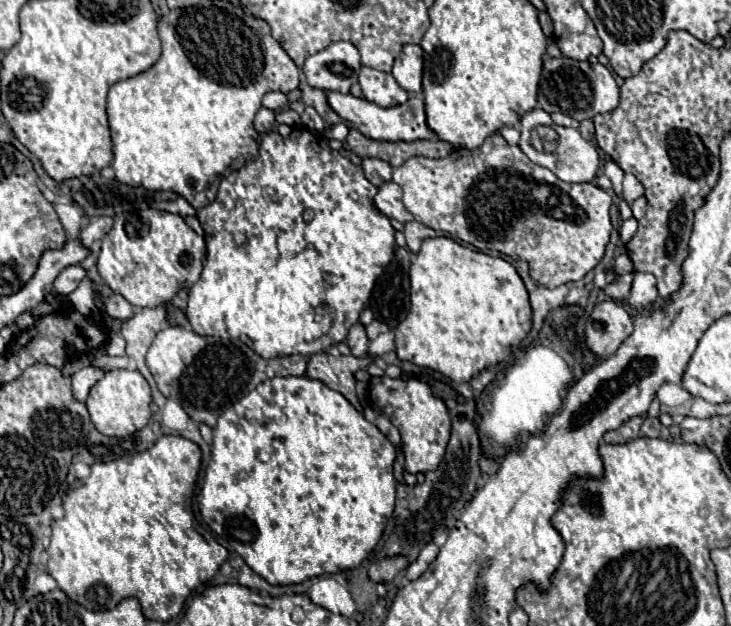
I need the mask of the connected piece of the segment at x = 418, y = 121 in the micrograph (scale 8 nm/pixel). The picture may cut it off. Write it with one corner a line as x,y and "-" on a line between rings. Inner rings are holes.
336,91
326,93
330,107
342,117
348,119
350,123
356,125
356,129
370,137
370,139
380,139
380,141
418,141
418,139
434,139
434,131
426,123
426,111
424,111
424,99
422,97
410,97
402,105
394,107
380,107
372,101
366,101
364,97
354,97
354,95
340,95

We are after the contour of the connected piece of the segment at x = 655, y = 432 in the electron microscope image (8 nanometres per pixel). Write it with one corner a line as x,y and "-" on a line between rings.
646,417
640,427
640,433
645,437
660,437
660,429
662,423
658,421
658,417

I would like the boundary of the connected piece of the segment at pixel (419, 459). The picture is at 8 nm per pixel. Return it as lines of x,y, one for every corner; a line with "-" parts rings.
372,377
370,397
374,407
384,413
400,431
402,447
406,455
404,469
408,473
426,473
438,467
444,457
446,443
450,437
450,413
442,399
434,397
430,387
418,379
390,379

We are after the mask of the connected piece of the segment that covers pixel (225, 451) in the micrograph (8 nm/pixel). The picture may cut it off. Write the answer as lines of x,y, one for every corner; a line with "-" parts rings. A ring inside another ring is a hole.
306,375
302,377
272,377
264,383
260,383
254,391
244,395
238,403
234,403
230,409
226,409
214,429
212,429
212,447
210,447
210,463
204,471
204,481
198,493
198,509
202,519
208,523
208,527
222,539
226,539
232,549
256,571
262,575
270,585
292,585
302,583
316,575
326,573
340,573
346,569
358,567
366,555
376,547
376,543
382,537
384,525
388,517
392,515
394,507
394,495
396,495
396,481
392,475
392,463
396,457
394,445
386,439
386,435
374,425
364,419
360,411
352,407
352,403
340,395
338,391
330,389
318,379
310,379

